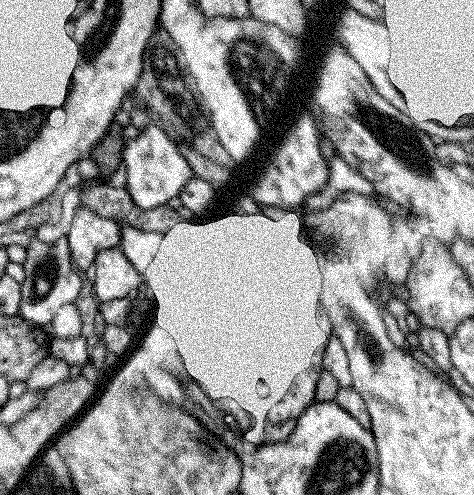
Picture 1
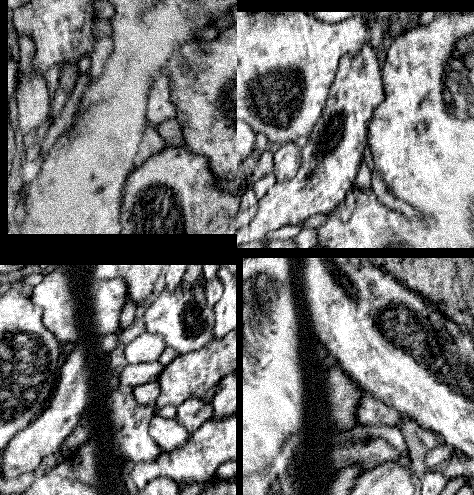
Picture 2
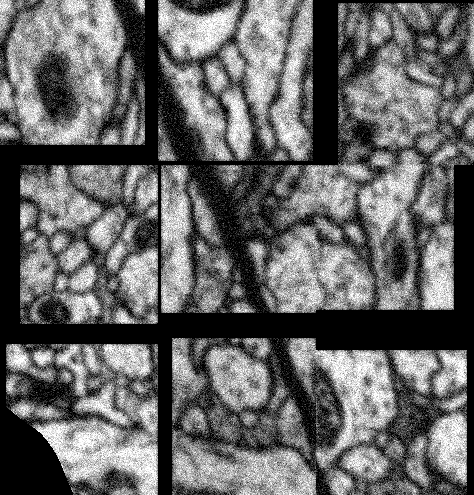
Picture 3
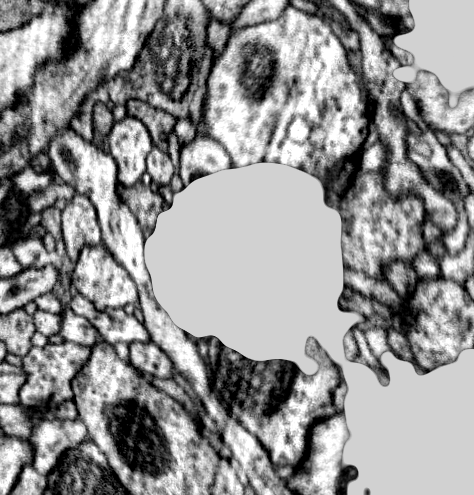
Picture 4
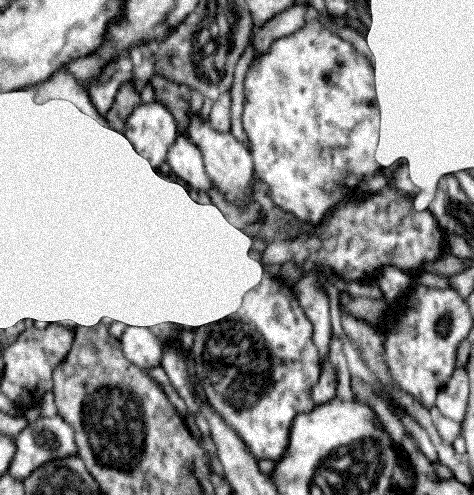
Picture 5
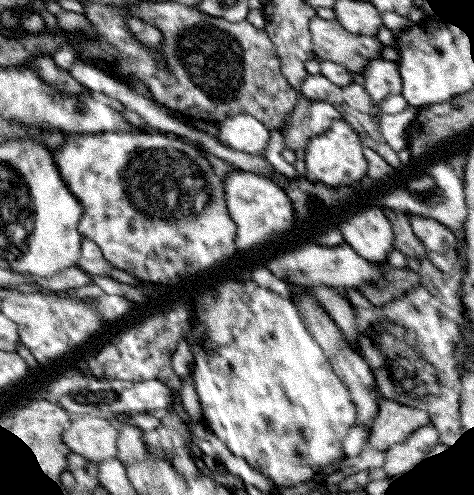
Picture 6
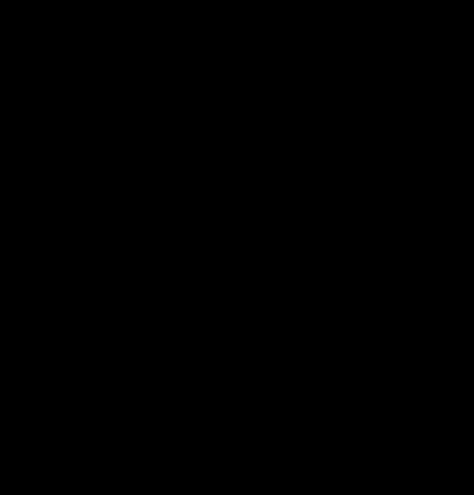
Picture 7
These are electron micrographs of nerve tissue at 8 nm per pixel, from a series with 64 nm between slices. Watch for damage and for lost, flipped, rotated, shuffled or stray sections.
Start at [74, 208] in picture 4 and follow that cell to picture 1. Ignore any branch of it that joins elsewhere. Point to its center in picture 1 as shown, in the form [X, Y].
[91, 235]

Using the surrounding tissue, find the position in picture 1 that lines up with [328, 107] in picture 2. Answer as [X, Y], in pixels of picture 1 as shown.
[382, 103]

